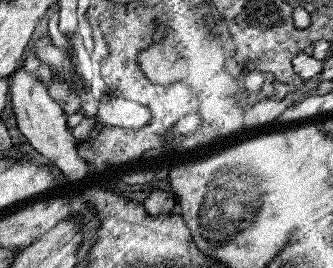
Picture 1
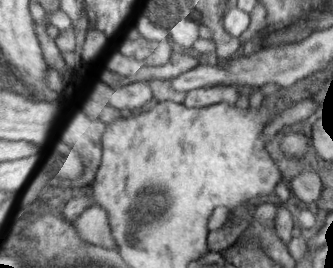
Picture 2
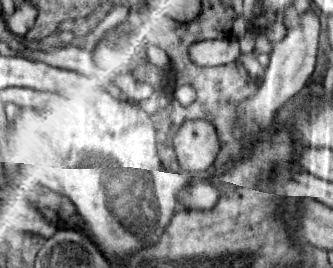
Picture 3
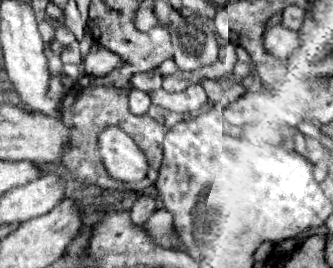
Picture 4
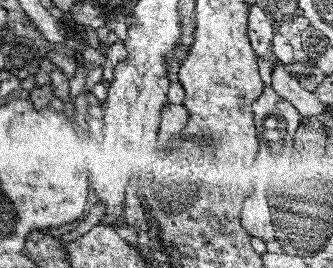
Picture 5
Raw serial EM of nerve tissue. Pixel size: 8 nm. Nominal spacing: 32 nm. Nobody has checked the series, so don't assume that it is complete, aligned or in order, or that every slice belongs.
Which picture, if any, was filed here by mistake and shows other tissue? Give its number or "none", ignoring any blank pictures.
5

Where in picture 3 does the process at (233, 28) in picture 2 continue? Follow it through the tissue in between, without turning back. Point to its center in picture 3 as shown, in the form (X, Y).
(23, 20)

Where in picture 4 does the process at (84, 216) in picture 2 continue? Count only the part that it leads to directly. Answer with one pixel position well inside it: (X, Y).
(158, 227)

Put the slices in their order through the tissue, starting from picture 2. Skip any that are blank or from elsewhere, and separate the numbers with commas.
2, 4, 1, 3

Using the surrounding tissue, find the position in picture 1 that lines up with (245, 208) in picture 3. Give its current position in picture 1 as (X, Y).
(122, 216)

